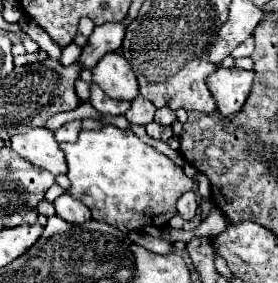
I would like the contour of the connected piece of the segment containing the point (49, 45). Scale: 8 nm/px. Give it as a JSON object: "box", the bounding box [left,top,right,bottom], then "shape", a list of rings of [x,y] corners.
{"box":[19,19,61,59],"shape":[[[23,19],[23,21],[19,21],[19,27],[21,27],[21,31],[27,35],[27,37],[31,37],[37,45],[39,45],[39,49],[43,49],[51,59],[59,59],[61,57],[61,47],[57,47],[57,43],[53,43],[51,39],[49,39],[49,35],[33,21],[33,19]]]}

